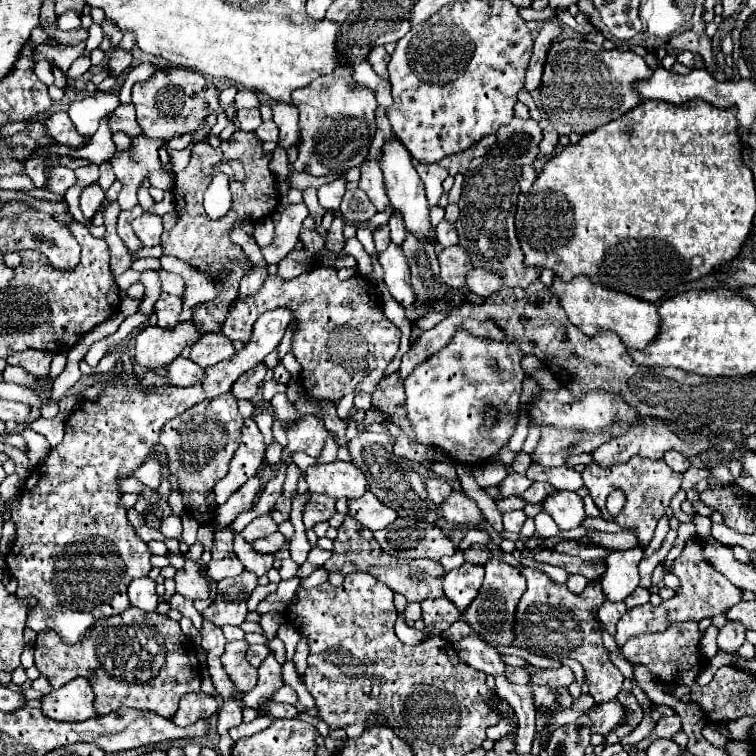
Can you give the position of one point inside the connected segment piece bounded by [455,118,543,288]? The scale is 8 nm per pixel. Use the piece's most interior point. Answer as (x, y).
(485, 228)

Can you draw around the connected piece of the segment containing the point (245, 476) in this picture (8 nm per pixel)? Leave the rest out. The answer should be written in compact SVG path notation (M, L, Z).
M245 418L243 432L241 432L241 444L231 460L229 474L223 480L219 480L213 488L219 506L225 504L225 500L233 492L237 492L237 488L241 488L241 484L245 484L245 480L249 480L249 476L257 474L257 468L263 458L265 458L263 436L261 436L257 424L251 418Z

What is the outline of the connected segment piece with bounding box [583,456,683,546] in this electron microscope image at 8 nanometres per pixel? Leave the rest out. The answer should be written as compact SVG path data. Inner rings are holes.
M633 456L631 460L613 464L609 468L601 468L595 462L587 464L583 470L583 480L585 480L585 488L589 490L593 502L601 510L601 518L613 520L625 530L631 528L637 534L637 538L643 542L643 546L647 546L651 540L651 534L655 532L657 522L665 515L665 506L669 506L671 498L679 492L683 474L673 472L665 464L665 460L649 460L649 458ZM613 490L621 490L625 494L625 506L617 516L611 516L605 508L605 500Z

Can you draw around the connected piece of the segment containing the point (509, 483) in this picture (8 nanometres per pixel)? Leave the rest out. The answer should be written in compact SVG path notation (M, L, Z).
M513 472L513 474L509 474L509 476L501 482L499 490L501 490L503 498L505 498L505 496L517 496L517 494L521 494L523 490L527 490L531 484L533 484L533 482L531 482L529 478L519 476L517 472Z

